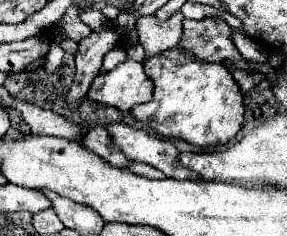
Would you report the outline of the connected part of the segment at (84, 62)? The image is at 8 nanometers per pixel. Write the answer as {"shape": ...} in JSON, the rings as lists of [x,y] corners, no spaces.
{"shape":[[[101,29],[101,31],[93,31],[89,37],[79,41],[79,49],[75,53],[77,73],[73,87],[67,93],[67,101],[71,109],[75,109],[83,99],[83,95],[87,95],[91,81],[101,71],[101,61],[105,53],[109,53],[115,47],[115,43],[121,41],[121,37],[123,33],[119,29]]]}

